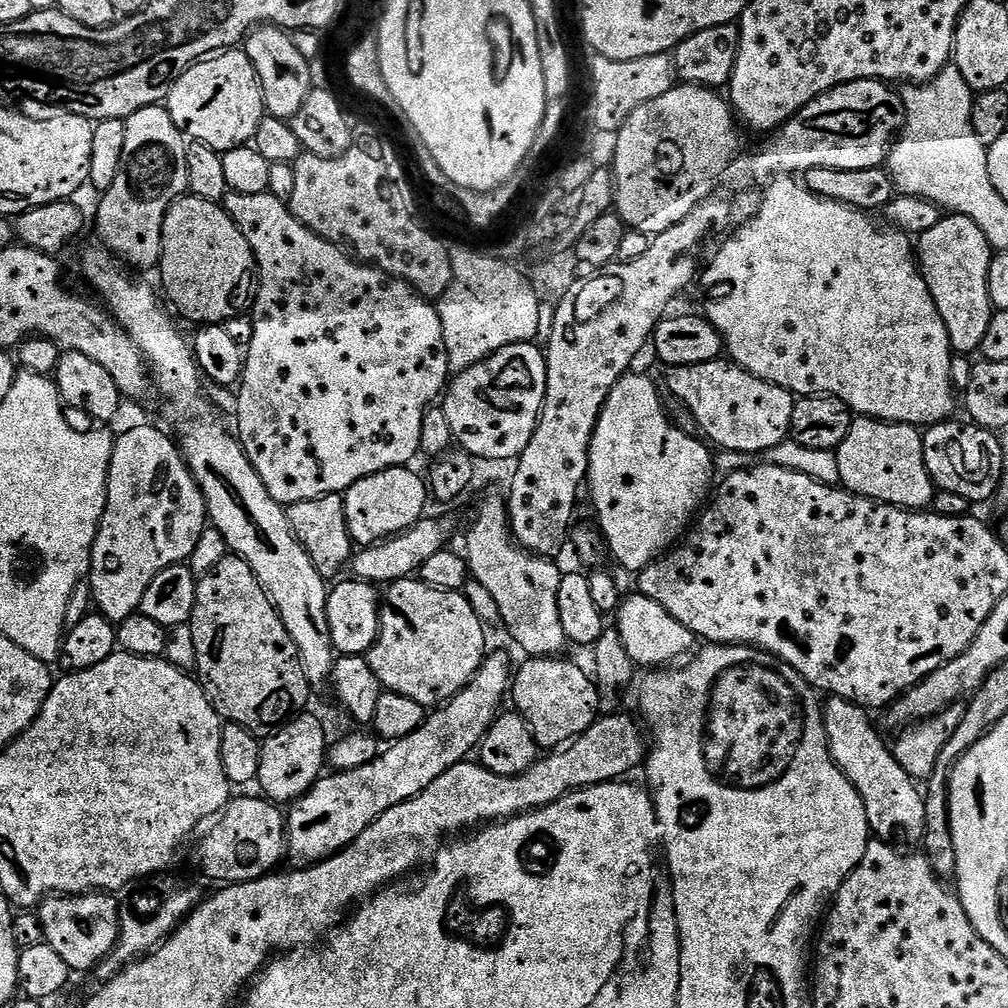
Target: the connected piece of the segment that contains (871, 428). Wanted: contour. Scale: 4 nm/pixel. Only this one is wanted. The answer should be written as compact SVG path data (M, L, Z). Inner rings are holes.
M853 419L850 434L835 451L840 484L856 496L865 496L896 508L924 510L932 503L934 485L926 470L924 438L915 424L892 424L888 420Z

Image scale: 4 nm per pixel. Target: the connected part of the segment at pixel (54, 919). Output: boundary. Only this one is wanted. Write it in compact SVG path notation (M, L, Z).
M97 891L87 894L52 894L39 905L38 915L47 944L54 946L54 951L66 961L66 966L73 973L99 969L100 963L114 950L120 937L121 905L116 905L117 897L101 894Z

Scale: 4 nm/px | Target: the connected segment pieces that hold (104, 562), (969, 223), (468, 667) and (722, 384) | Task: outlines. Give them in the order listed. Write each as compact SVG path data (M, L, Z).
M140 424L137 428L126 429L121 436L117 435L112 445L108 501L92 547L90 583L92 599L99 615L113 622L137 615L142 594L146 594L146 586L150 586L150 582L154 582L162 570L191 558L194 546L198 546L198 538L202 538L206 527L208 507L204 505L204 495L200 493L200 487L188 469L177 441L169 433L168 436L160 428Z
M948 214L940 219L938 226L926 230L926 234L918 238L914 251L922 278L930 290L930 298L934 298L938 314L942 314L953 353L979 353L994 311L990 293L986 290L986 274L990 270L994 250L986 234L982 234L970 217Z
M419 578L396 580L393 584L387 585L380 605L380 632L372 644L372 649L366 653L366 659L370 666L370 670L374 670L374 674L378 678L381 689L397 692L398 694L406 694L406 698L414 698L414 702L421 704L424 709L435 710L447 704L450 698L454 698L459 694L460 691L463 690L474 677L476 677L476 672L484 664L486 649L489 645L487 646L488 640L484 637L484 624L480 621L480 616L476 613L475 606L472 605L464 595L465 593L463 591L447 592L441 588L435 588L429 584L425 584L424 581Z
M721 358L714 362L706 362L698 366L682 366L671 369L667 373L666 383L673 396L677 396L684 405L694 414L700 432L717 449L725 452L747 452L749 454L762 454L774 446L778 446L790 436L790 418L794 414L796 400L793 393L786 388L779 388L744 368L738 368L727 359Z

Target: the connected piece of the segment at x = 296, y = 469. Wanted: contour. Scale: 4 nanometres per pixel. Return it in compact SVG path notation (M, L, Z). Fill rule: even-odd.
M269 191L262 194L229 192L222 201L222 207L238 226L238 230L242 230L242 238L246 238L250 246L254 268L258 273L258 287L254 292L254 307L251 309L252 341L246 344L244 375L240 377L238 385L238 414L234 418L234 424L240 445L250 458L254 470L258 470L258 478L262 478L262 486L266 486L270 498L287 506L319 496L329 496L335 492L343 494L350 486L354 486L354 482L362 478L373 476L382 470L411 465L411 460L420 452L424 411L441 399L450 380L446 338L442 338L442 322L437 305L431 299L415 292L404 280L391 276L381 268L374 268L371 264L360 263L343 248L334 246L326 238L314 234L314 230L298 222L298 218L285 201Z

